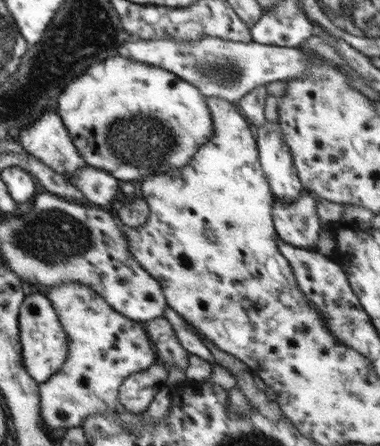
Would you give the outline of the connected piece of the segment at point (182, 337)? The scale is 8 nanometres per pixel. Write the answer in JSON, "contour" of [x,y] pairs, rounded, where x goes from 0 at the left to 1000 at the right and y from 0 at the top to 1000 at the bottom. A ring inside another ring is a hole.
{"contour":[[[442,691],[424,711],[445,720],[445,729],[455,735],[461,758],[495,796],[505,794],[545,814],[563,814],[561,800],[555,798],[558,783],[547,774],[532,771],[529,756],[468,704]]]}

